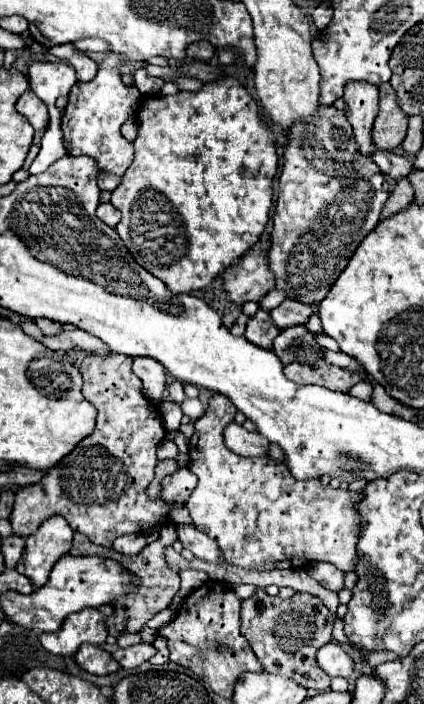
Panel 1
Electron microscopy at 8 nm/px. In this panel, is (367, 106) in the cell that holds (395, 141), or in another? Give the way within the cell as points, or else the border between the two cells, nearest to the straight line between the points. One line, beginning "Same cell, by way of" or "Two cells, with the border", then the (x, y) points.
Two cells, with the border (376, 148), (372, 140), (372, 128), (375, 122), (375, 117), (377, 117), (379, 110), (378, 86)

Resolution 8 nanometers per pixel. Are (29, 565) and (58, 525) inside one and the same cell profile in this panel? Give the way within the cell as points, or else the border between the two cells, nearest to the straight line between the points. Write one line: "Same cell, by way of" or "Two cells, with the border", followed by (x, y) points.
Same cell, by way of (45, 538)

